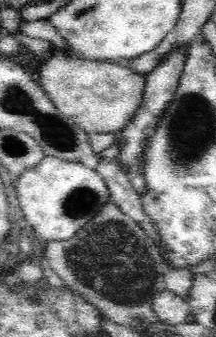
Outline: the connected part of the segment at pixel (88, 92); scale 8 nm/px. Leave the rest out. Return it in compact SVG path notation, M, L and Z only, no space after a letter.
M51 54L44 64L36 70L36 78L46 96L65 118L72 118L75 123L88 133L117 133L129 123L143 99L146 74L138 74L127 65L121 66L112 61L82 59L70 54Z

